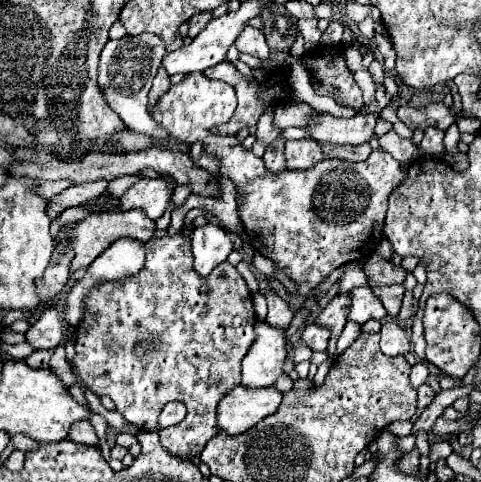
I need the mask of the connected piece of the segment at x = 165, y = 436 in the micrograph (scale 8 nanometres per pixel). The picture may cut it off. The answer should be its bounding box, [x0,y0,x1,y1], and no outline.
[72,237,256,459]

